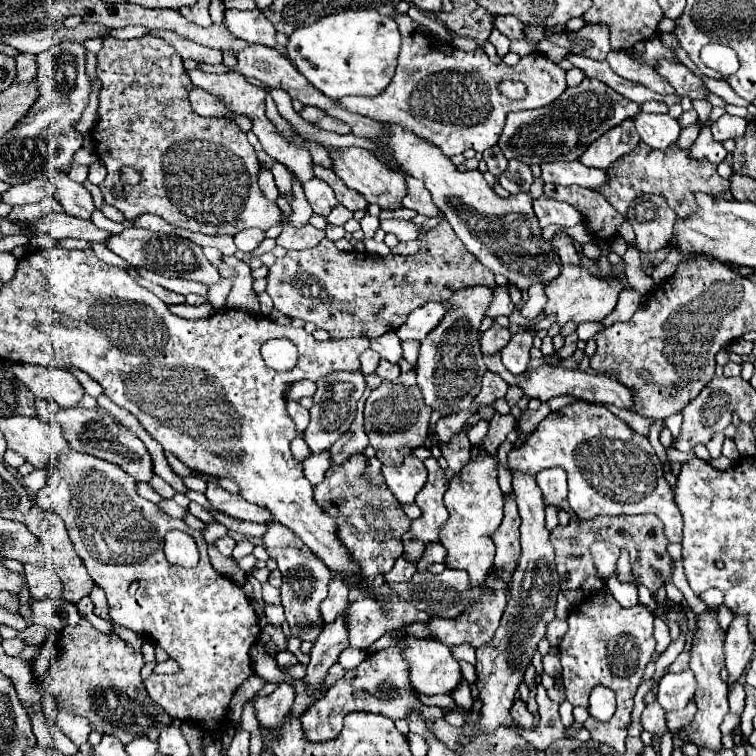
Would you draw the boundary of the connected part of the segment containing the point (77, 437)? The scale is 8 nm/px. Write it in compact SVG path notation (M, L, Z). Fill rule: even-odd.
M82 407L58 409L56 419L64 431L68 445L74 451L110 461L110 463L118 465L120 469L124 469L136 481L150 481L154 477L152 459L150 459L144 443L132 431L128 431L124 425L114 421L114 417L108 411L104 411L102 407L96 407L96 409L82 409Z

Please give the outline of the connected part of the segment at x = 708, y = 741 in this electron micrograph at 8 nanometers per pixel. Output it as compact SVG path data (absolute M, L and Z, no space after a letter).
M710 609L708 613L700 613L696 617L696 635L694 635L694 649L692 649L692 659L690 659L690 669L696 673L696 691L694 691L694 703L698 707L694 719L690 725L680 729L680 737L684 743L694 743L696 747L706 747L712 751L722 749L722 733L720 733L720 723L722 717L728 711L728 685L720 679L720 669L724 667L724 633L718 629L716 623L716 609Z

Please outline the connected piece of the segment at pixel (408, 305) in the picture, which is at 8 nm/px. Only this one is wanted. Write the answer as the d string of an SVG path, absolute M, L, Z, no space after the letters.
M442 221L440 225L432 227L428 235L422 239L422 247L414 255L372 255L372 253L356 253L356 251L338 251L336 245L328 239L322 239L316 247L304 251L288 251L282 259L278 259L268 271L268 285L266 293L272 297L274 307L292 317L310 321L320 329L326 329L332 339L342 337L378 337L388 331L396 331L406 317L428 303L430 299L448 299L458 289L486 285L490 287L492 271L484 267L456 237L450 223Z

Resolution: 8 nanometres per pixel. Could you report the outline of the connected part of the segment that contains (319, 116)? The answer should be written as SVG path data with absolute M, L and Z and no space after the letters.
M304 107L302 113L300 113L300 117L306 119L308 123L312 123L318 129L324 129L324 131L334 131L334 133L340 133L340 135L346 135L346 133L352 131L350 125L342 123L340 119L328 115L326 111L322 111L318 107Z

